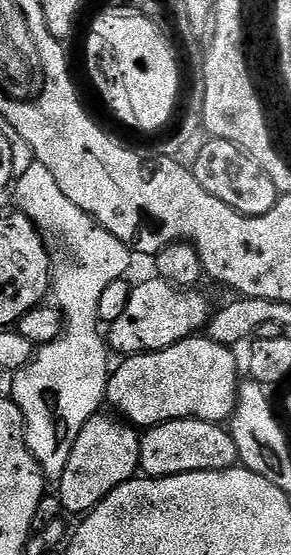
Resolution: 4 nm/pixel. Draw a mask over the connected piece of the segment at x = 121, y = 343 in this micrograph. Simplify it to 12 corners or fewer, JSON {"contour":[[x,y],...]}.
{"contour":[[151,280],[110,323],[120,355],[165,349],[207,326],[207,299]]}

